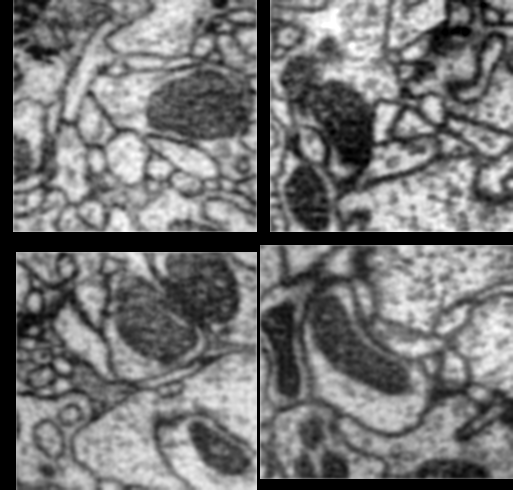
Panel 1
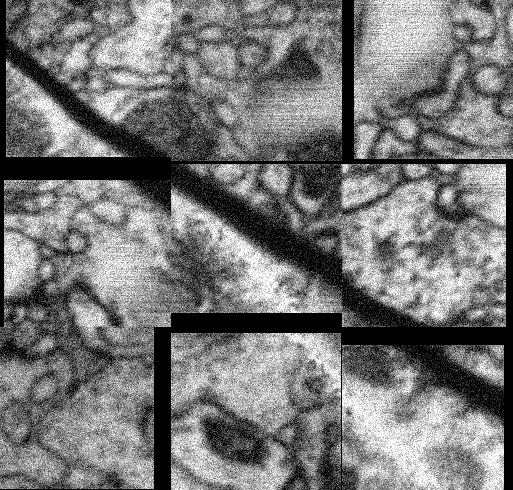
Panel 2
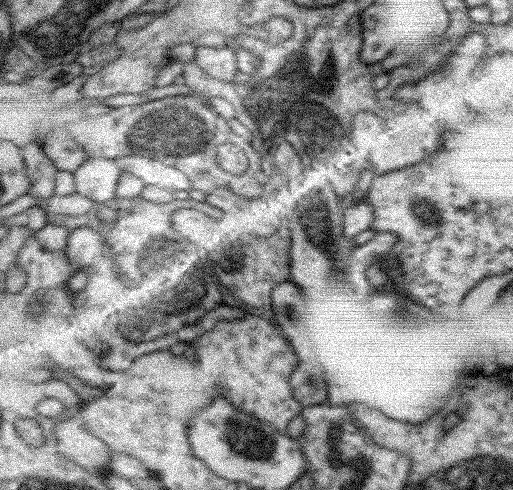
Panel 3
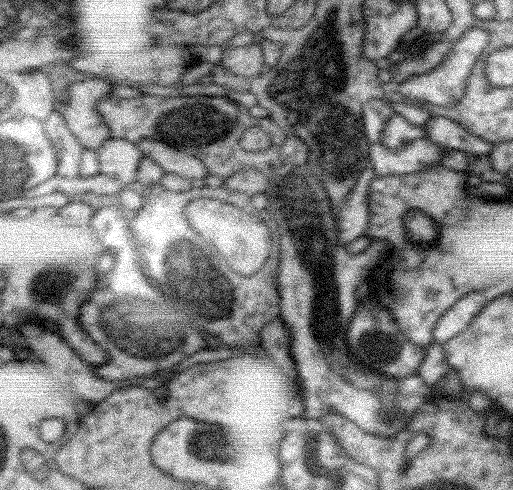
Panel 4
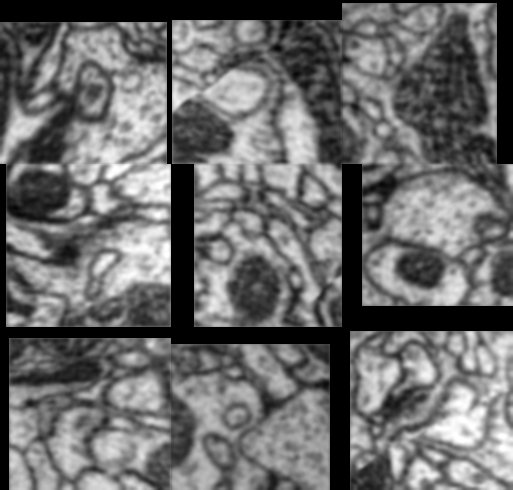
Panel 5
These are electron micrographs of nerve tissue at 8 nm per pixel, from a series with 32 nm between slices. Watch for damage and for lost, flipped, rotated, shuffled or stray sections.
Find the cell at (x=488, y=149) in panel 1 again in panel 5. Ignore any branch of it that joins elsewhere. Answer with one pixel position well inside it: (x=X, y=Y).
(x=460, y=472)

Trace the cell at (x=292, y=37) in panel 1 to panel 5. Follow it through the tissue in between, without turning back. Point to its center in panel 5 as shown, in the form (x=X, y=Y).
(x=396, y=52)

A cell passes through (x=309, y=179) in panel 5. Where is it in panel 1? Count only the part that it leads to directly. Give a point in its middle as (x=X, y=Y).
(x=159, y=170)

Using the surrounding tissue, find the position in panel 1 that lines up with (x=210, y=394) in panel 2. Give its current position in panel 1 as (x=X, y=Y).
(x=205, y=411)

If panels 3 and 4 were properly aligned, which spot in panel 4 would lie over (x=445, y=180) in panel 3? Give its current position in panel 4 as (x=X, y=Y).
(x=441, y=194)

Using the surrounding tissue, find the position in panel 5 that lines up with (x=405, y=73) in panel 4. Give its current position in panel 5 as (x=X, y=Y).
(x=398, y=430)

